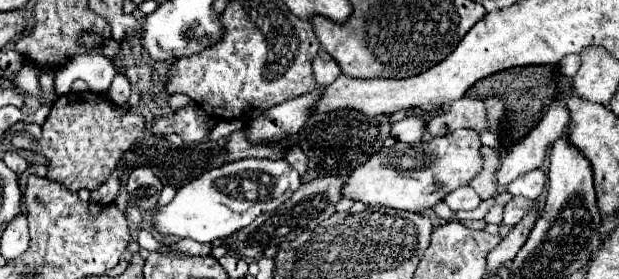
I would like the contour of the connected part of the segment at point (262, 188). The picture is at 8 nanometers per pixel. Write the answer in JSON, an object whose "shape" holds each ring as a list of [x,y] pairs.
{"shape":[[[245,158],[229,162],[205,172],[203,176],[179,188],[175,198],[165,208],[157,210],[153,226],[163,236],[193,238],[197,242],[209,244],[213,240],[227,238],[233,232],[249,226],[257,216],[273,212],[287,198],[291,198],[291,194],[299,188],[299,184],[301,184],[299,172],[285,160]]]}

